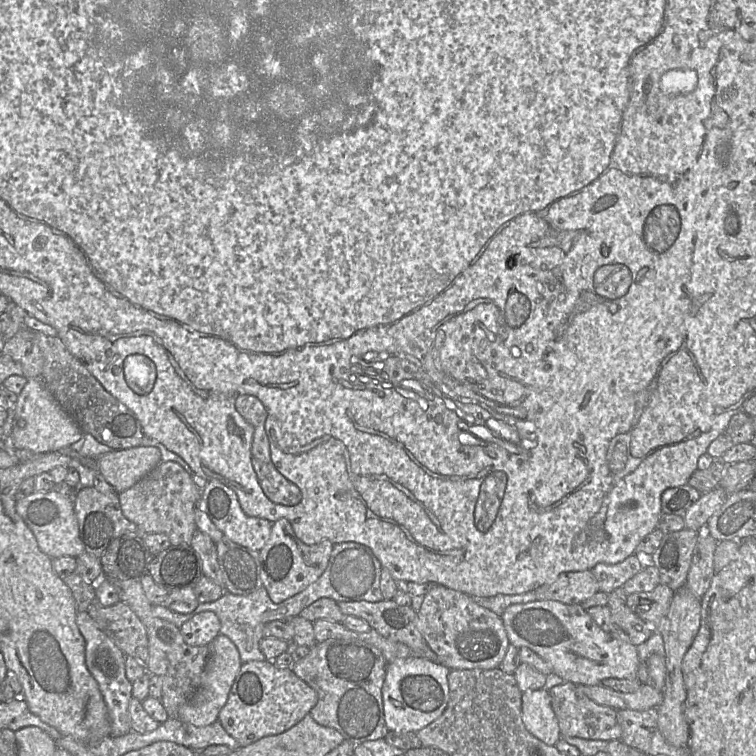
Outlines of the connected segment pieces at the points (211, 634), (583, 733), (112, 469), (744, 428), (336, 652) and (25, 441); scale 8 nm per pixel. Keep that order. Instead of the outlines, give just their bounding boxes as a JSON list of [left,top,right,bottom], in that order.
[[180,611,221,646],[548,682,622,740],[79,446,161,493],[706,410,754,459],[291,639,389,745],[11,378,85,453]]

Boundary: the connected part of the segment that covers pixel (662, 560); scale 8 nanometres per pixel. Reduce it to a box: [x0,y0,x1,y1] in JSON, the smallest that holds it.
[646,528,699,592]

